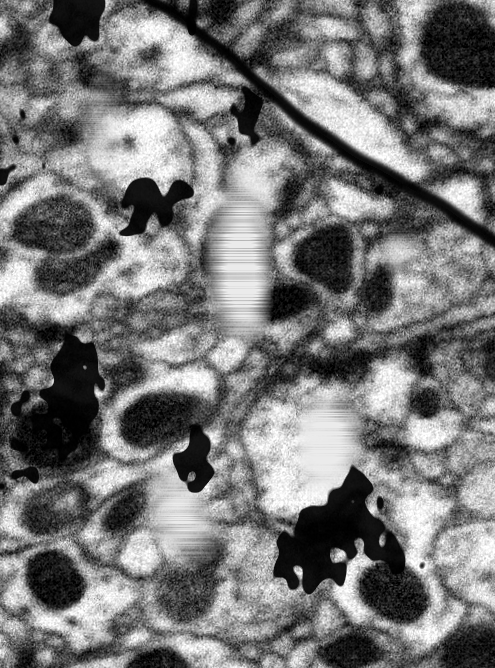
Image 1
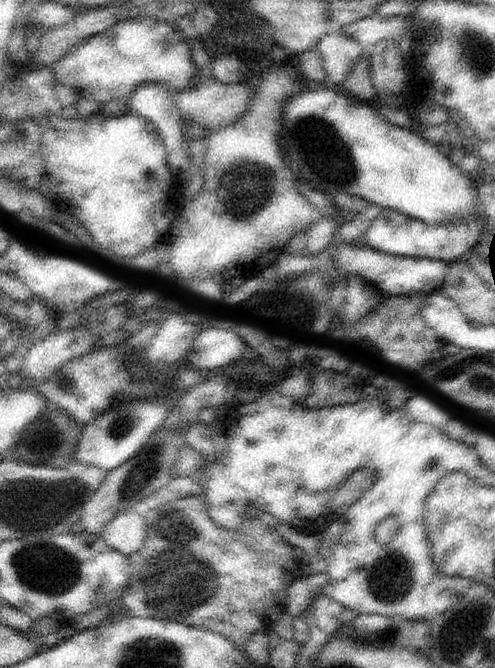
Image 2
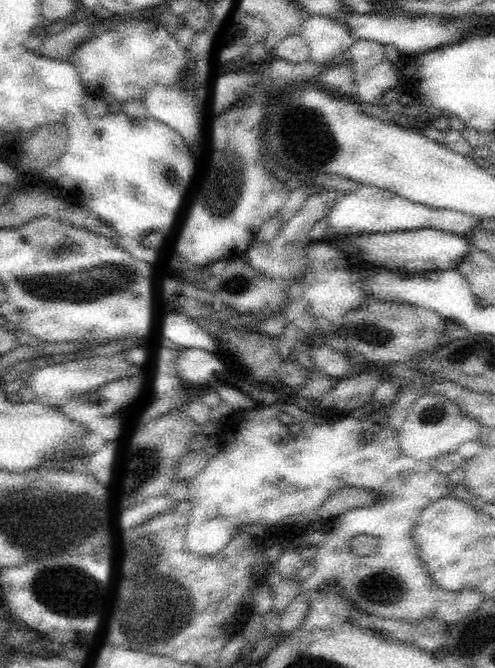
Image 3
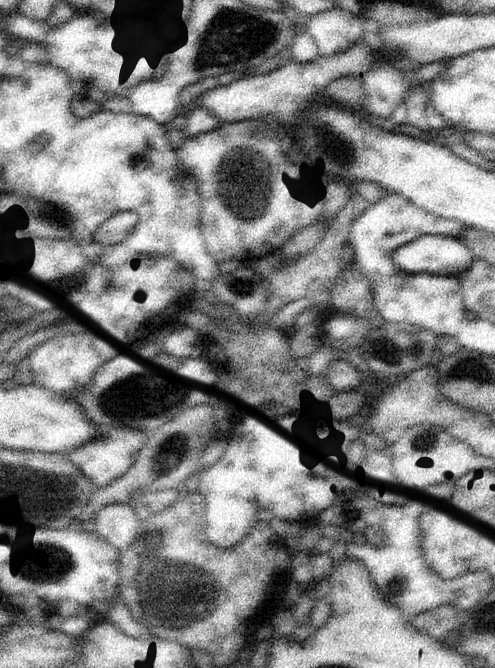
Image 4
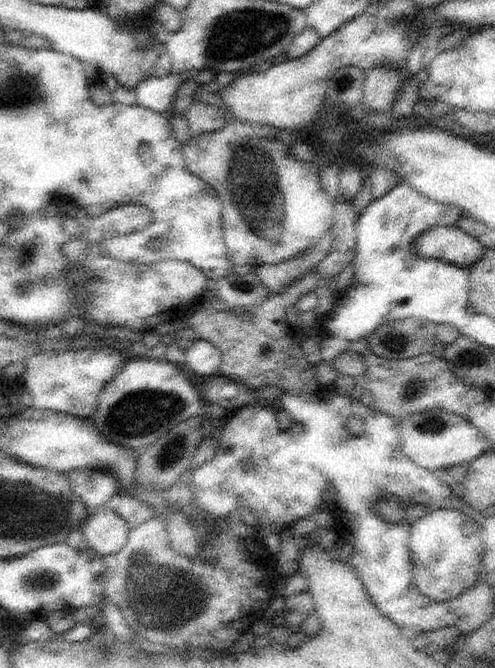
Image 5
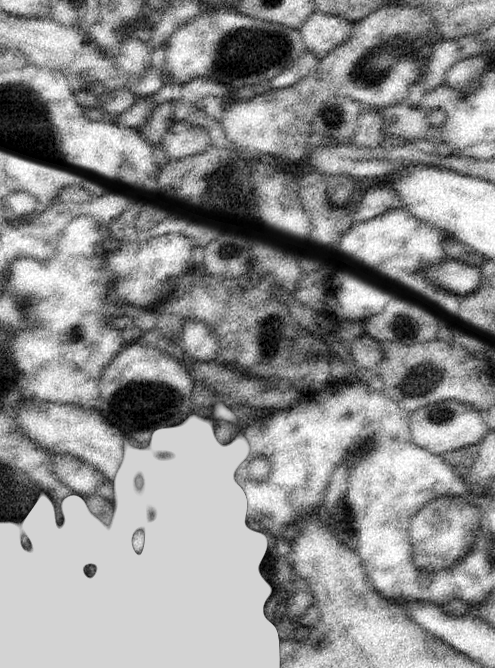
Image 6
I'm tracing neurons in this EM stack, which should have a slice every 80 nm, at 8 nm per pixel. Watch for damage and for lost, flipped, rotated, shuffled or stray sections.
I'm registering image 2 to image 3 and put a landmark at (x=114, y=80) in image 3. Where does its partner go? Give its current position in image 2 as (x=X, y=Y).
(x=97, y=79)

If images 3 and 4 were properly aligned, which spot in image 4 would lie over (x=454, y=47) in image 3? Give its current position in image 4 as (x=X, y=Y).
(x=466, y=52)

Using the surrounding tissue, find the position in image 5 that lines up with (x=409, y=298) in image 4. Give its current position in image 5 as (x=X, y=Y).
(x=416, y=288)

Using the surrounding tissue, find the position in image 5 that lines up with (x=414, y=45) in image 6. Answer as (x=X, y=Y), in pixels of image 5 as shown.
(x=414, y=16)

